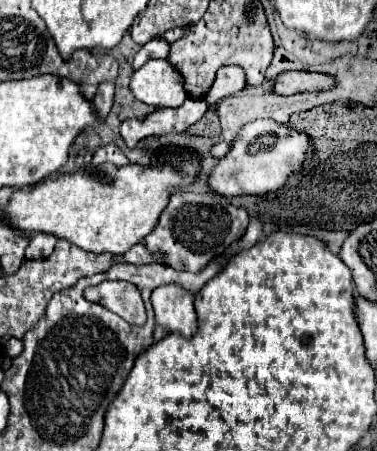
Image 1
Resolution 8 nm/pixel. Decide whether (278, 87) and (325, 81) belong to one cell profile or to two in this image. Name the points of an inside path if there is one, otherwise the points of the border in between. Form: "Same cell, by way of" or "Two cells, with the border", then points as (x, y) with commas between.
Same cell, by way of (301, 85)

